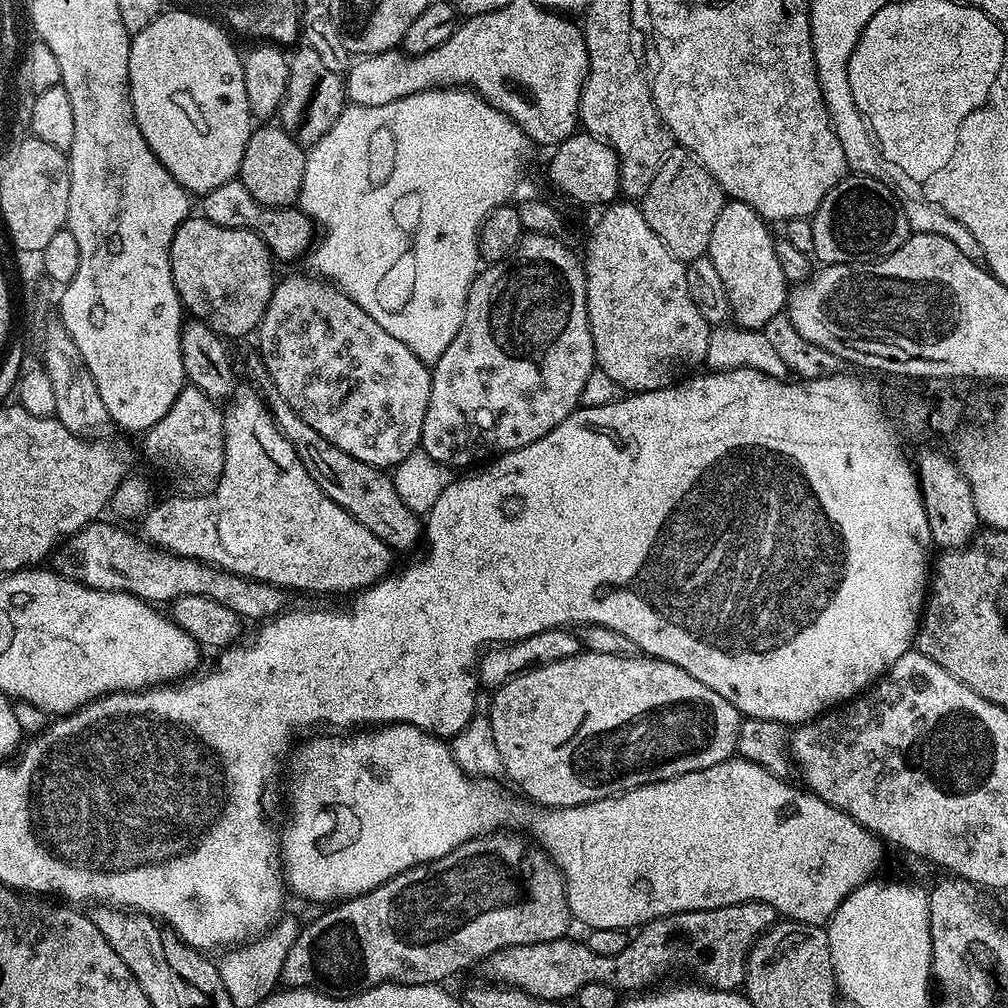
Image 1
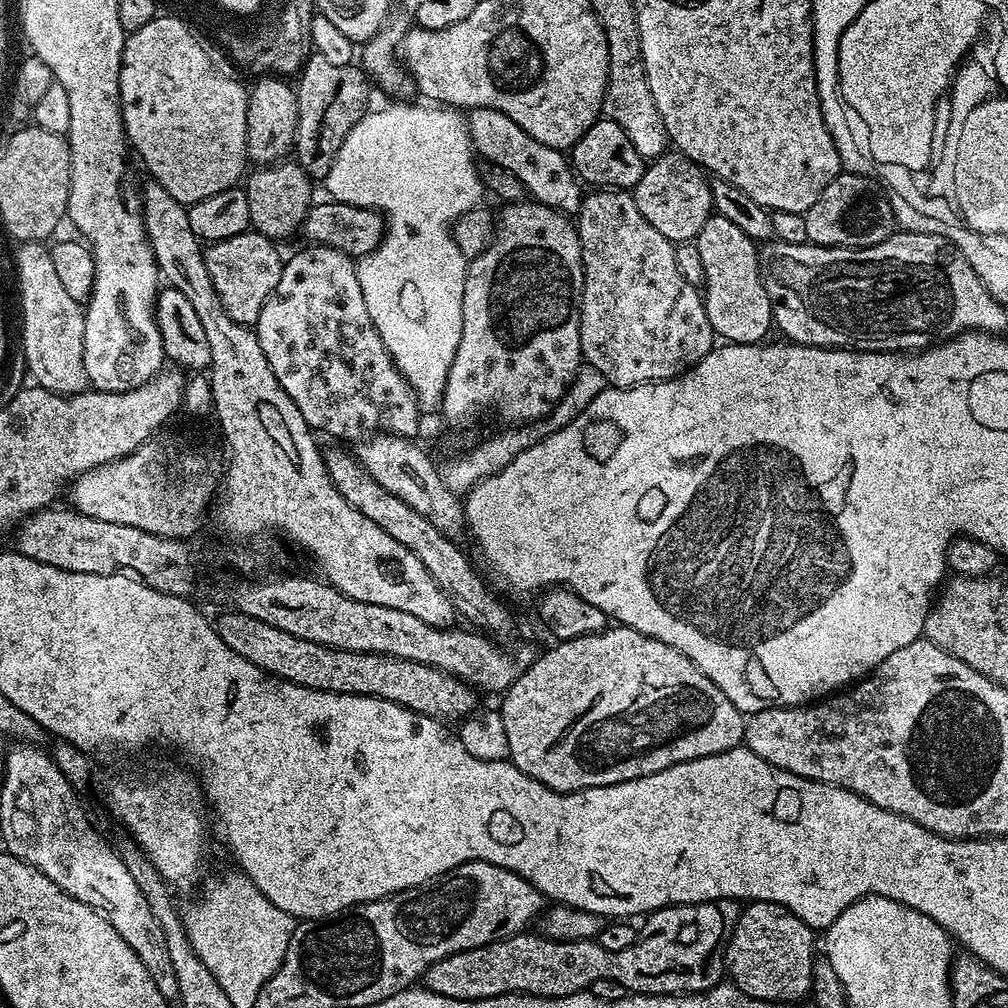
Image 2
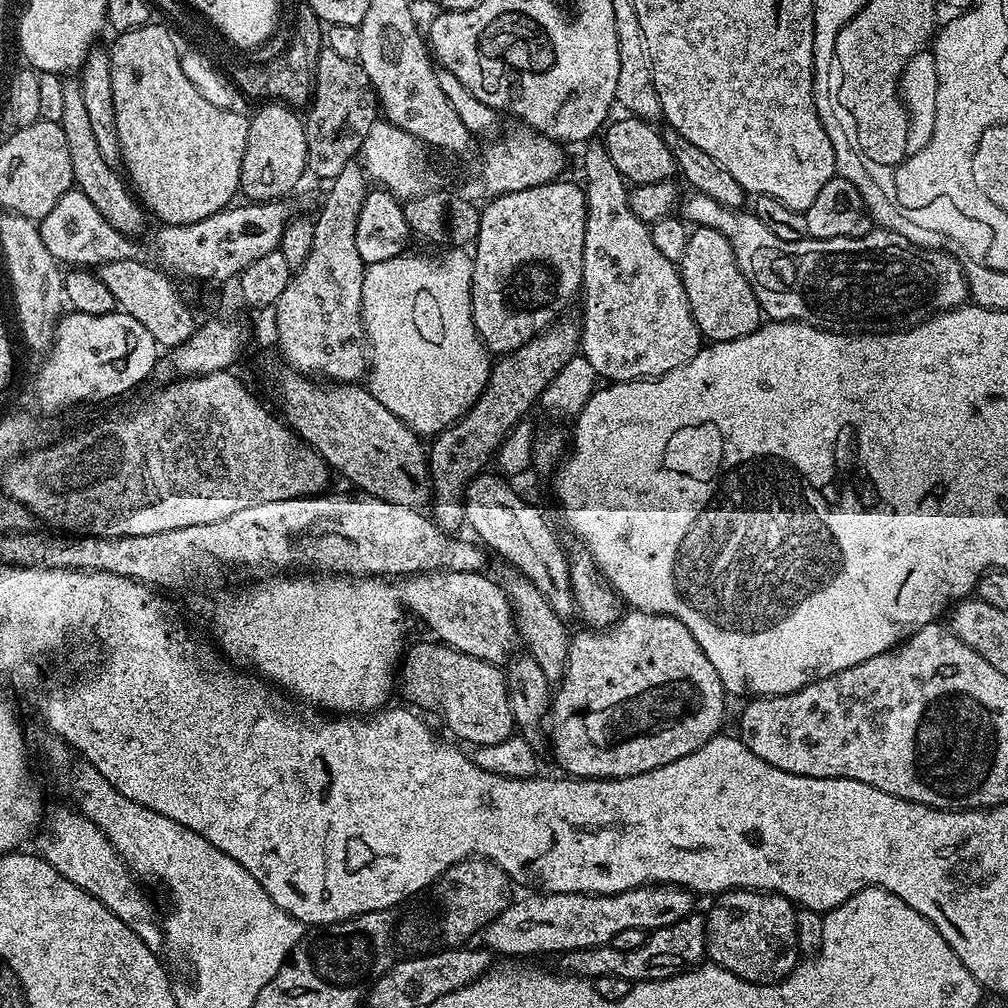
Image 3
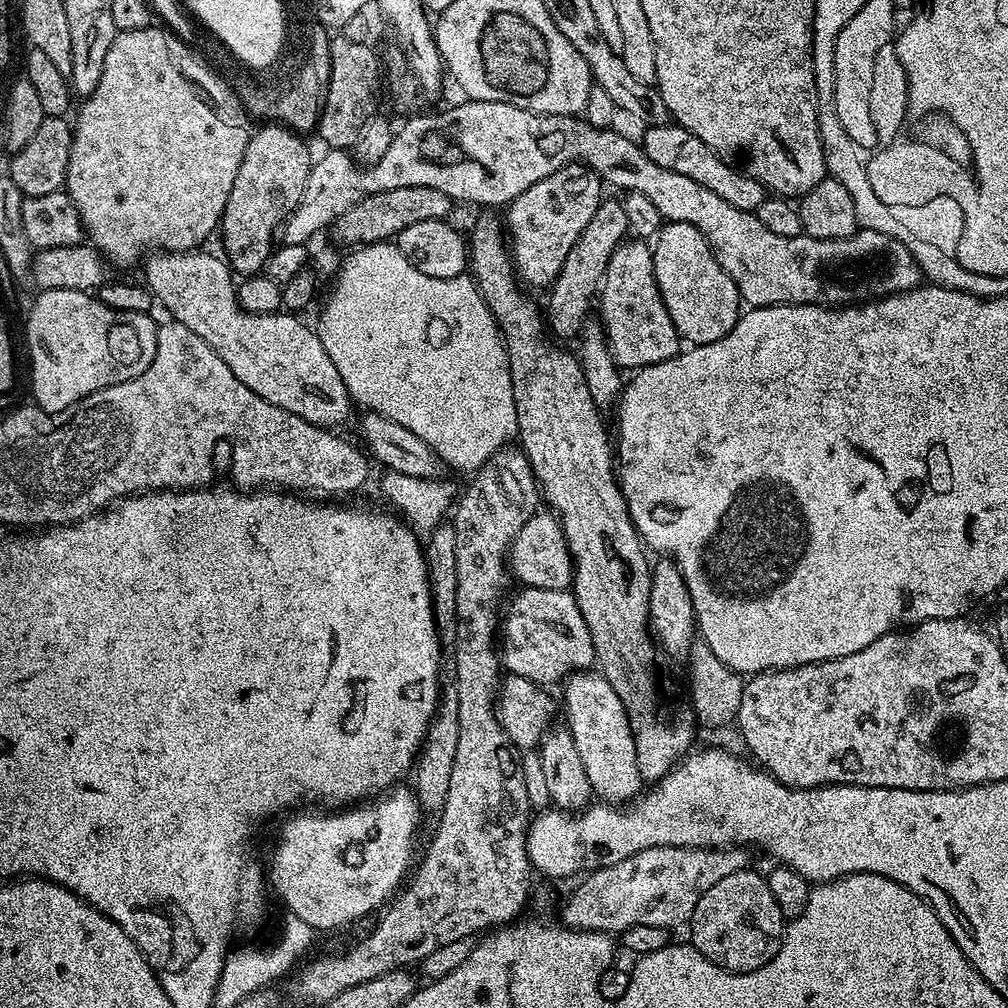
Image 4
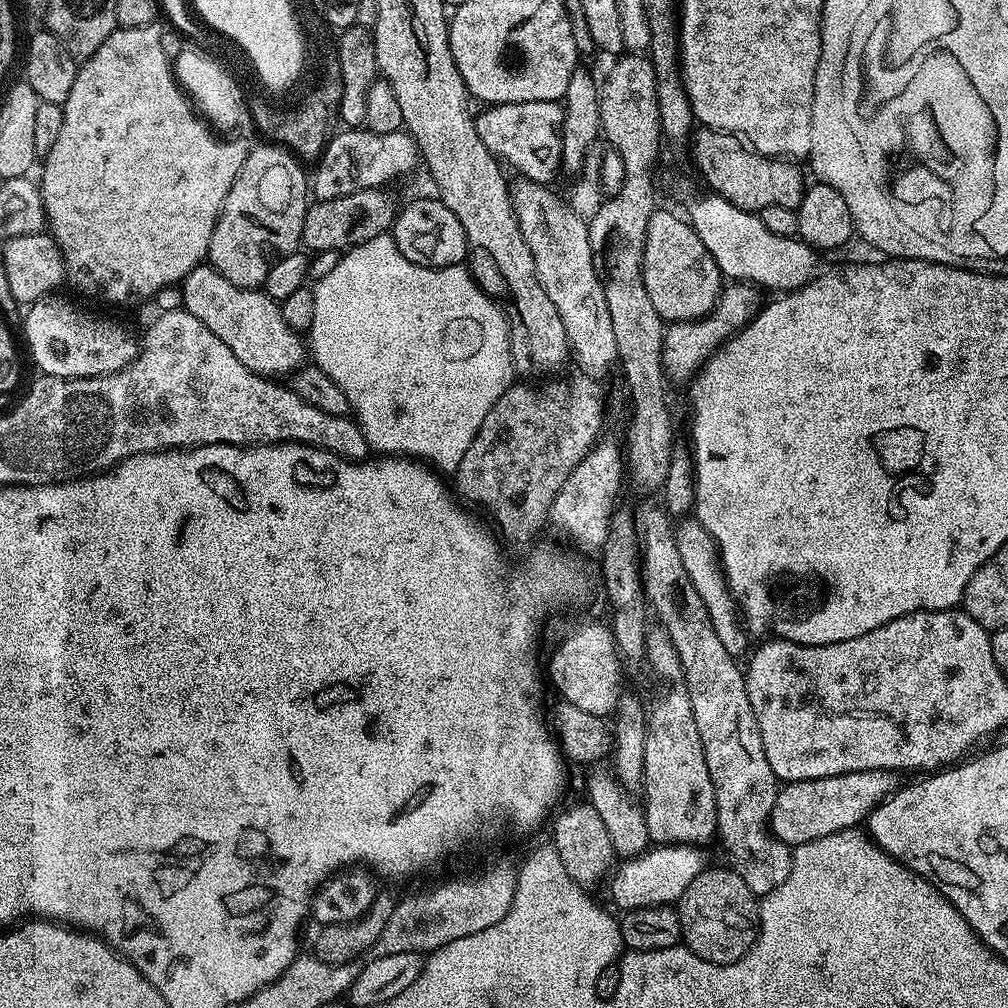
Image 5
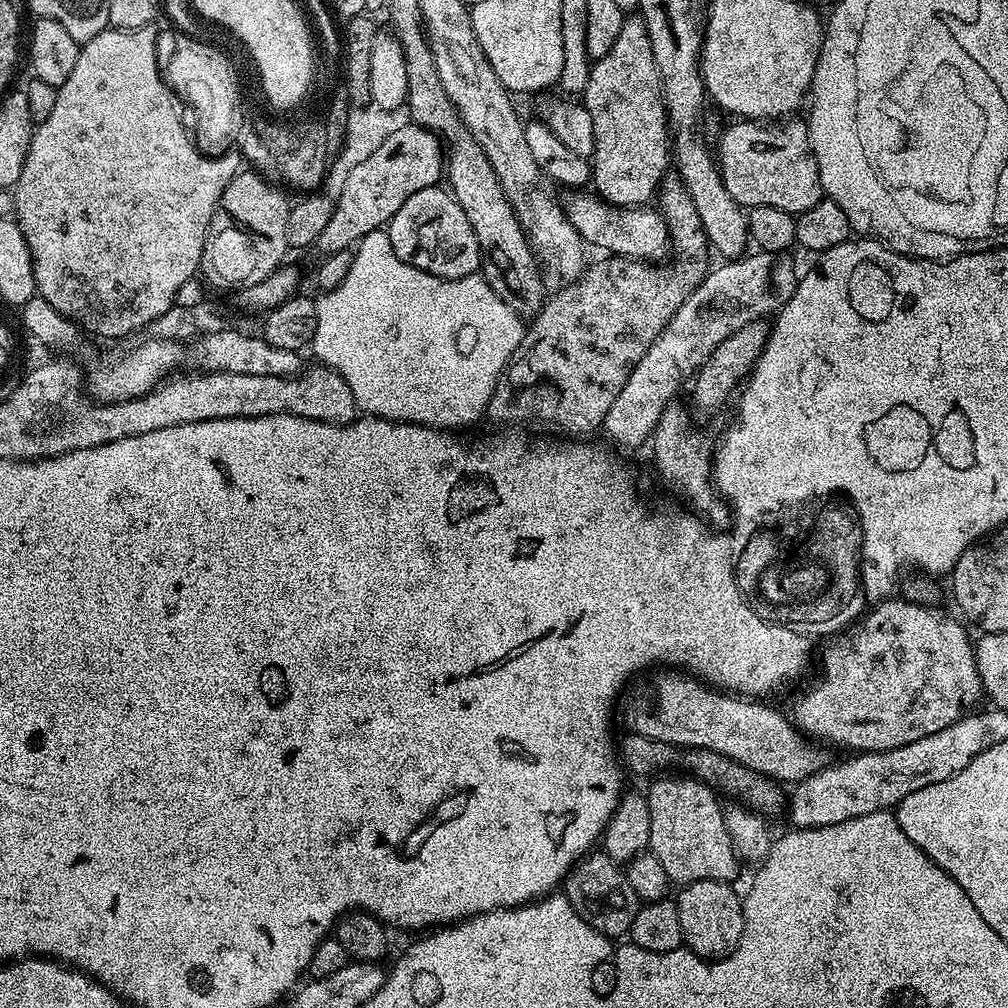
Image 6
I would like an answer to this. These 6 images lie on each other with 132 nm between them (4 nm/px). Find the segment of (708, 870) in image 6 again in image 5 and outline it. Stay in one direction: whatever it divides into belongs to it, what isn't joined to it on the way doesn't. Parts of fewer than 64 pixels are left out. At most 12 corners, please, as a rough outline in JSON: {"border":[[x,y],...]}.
{"border":[[649,627],[665,692],[647,709],[642,804],[653,845],[717,839],[682,662]]}

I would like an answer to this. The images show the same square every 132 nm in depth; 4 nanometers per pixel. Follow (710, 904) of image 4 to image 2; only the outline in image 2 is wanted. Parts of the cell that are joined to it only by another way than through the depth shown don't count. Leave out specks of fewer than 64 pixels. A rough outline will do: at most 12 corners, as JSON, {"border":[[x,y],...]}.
{"border":[[781,904],[740,909],[731,983],[784,1006],[812,991],[814,929]]}

